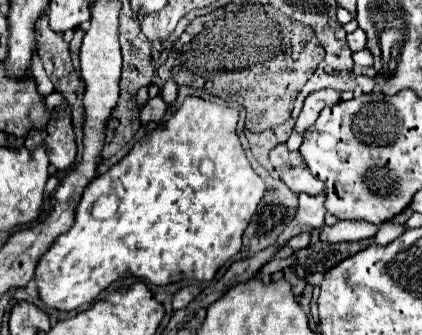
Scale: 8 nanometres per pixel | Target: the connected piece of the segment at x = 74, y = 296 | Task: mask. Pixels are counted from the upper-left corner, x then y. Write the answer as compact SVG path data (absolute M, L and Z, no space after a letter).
M185 98L183 106L177 110L177 114L165 122L163 126L155 128L153 132L149 132L143 140L139 140L133 150L121 160L117 162L115 166L109 168L107 174L103 176L97 176L89 182L89 186L83 190L83 196L81 196L81 202L77 204L75 208L75 222L73 226L61 234L53 244L51 248L39 258L37 262L37 268L35 268L35 282L37 282L37 290L39 290L39 296L43 300L43 304L47 308L55 308L55 310L75 310L79 308L81 304L87 304L91 300L95 300L99 296L101 290L105 290L111 282L119 280L121 276L125 274L131 274L135 278L143 278L143 280L149 280L151 284L155 286L165 286L165 284L171 284L171 282L179 282L179 280L199 280L199 282L207 282L207 280L213 280L213 276L217 274L217 270L229 260L233 258L239 250L241 250L241 236L243 236L243 230L247 228L259 200L263 198L265 194L265 182L255 174L255 170L251 168L243 148L241 148L241 142L235 134L235 126L237 126L237 120L239 120L239 112L233 110L233 108L225 108L225 106L217 106L213 102L207 102L207 100L201 100L201 98Z

